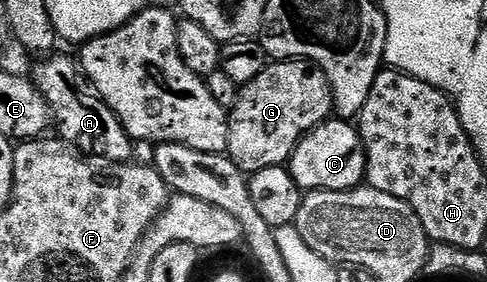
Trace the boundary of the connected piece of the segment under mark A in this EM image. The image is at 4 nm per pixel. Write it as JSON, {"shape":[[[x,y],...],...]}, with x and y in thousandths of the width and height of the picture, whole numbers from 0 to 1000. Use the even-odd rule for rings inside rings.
{"shape":[[[117,191],[80,216],[86,223],[66,259],[66,287],[103,372],[103,401],[115,436],[115,461],[119,447],[117,472],[125,500],[189,560],[216,560],[220,574],[269,571],[271,493],[259,479],[230,383],[222,383],[222,369],[214,369],[209,344],[185,305],[166,230],[154,209],[150,220],[140,195]]]}

